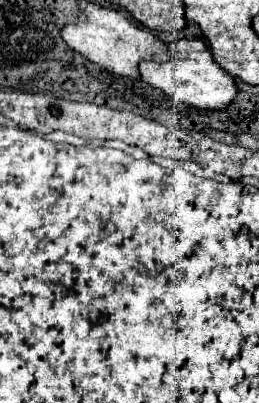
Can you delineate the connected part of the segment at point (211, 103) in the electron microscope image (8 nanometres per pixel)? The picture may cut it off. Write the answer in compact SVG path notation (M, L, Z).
M174 40L170 46L170 60L168 62L140 62L140 74L142 80L152 84L154 88L160 88L168 96L172 96L178 102L184 102L192 108L208 108L208 110L222 110L226 108L234 96L236 86L234 78L226 74L226 70L220 70L212 58L212 50L202 40Z

